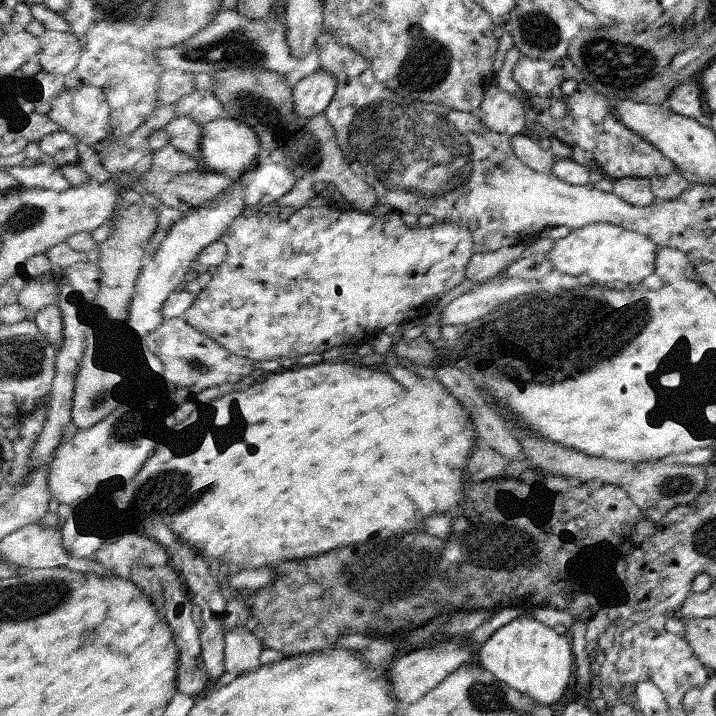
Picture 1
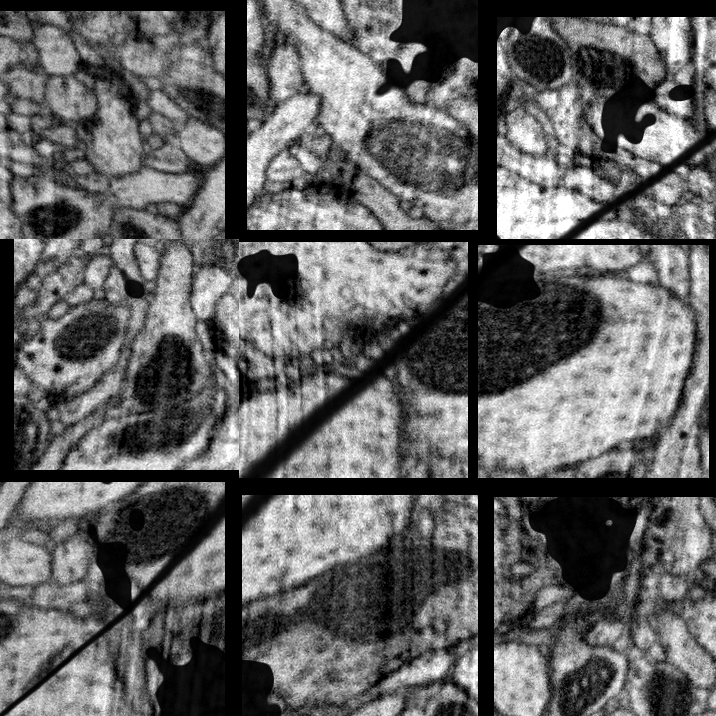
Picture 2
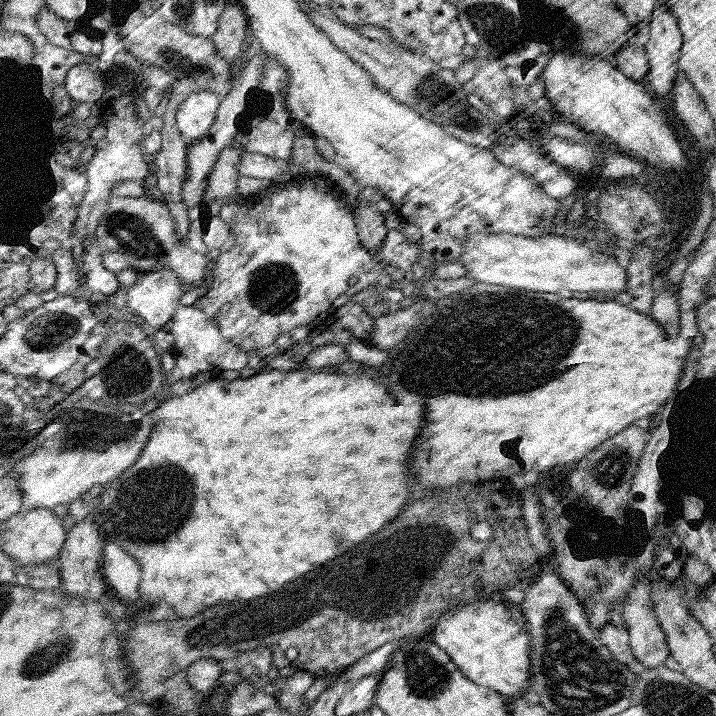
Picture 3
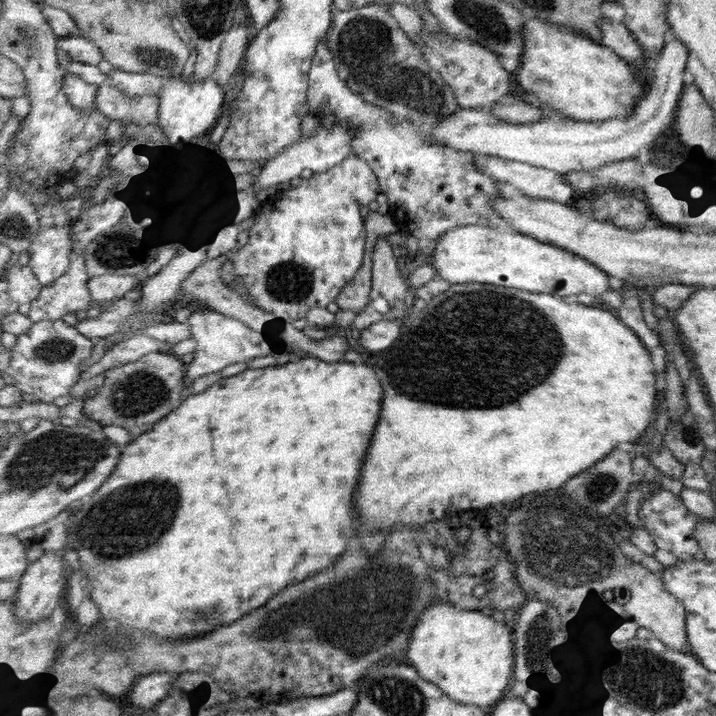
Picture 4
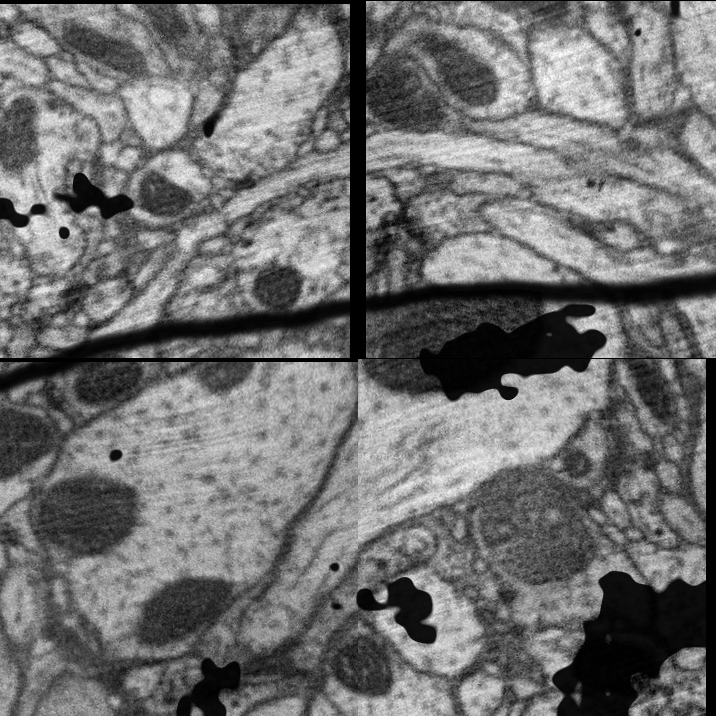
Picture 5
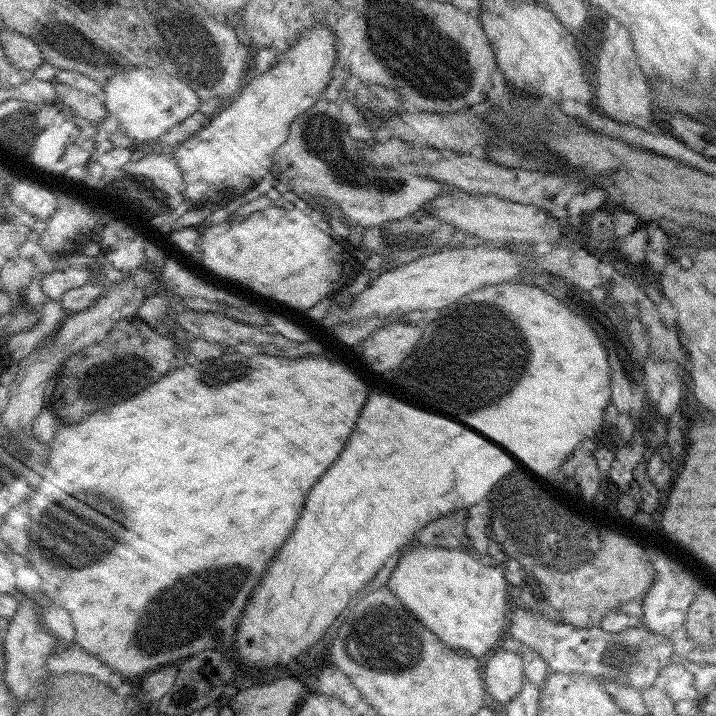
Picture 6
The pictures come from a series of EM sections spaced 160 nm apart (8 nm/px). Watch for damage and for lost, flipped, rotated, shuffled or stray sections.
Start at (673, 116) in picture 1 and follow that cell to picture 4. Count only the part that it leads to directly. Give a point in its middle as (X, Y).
(581, 78)

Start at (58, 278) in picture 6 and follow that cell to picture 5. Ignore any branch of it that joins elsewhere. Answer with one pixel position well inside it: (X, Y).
(71, 339)

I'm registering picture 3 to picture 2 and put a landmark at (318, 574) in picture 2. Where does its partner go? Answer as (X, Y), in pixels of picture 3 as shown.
(335, 557)

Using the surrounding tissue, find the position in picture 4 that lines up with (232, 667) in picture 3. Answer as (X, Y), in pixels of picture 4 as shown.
(195, 676)

